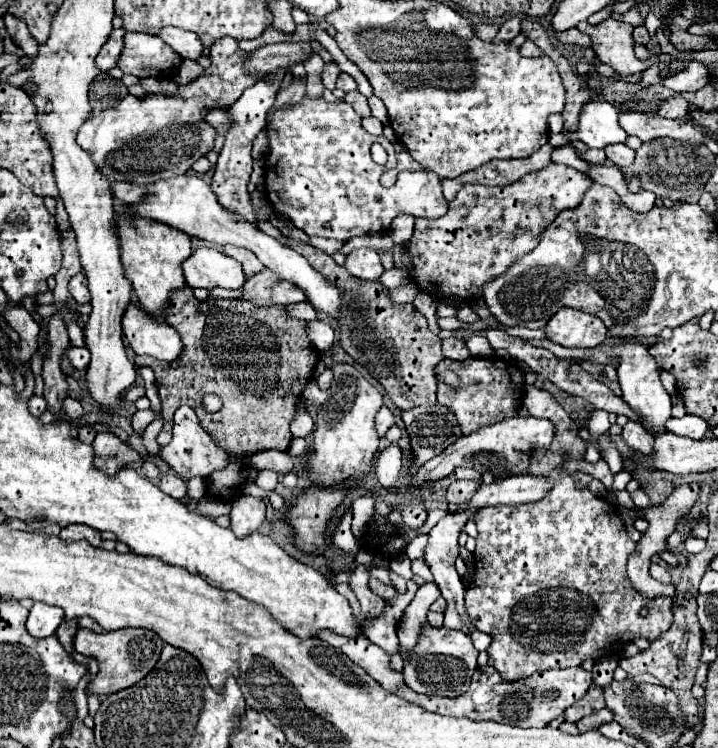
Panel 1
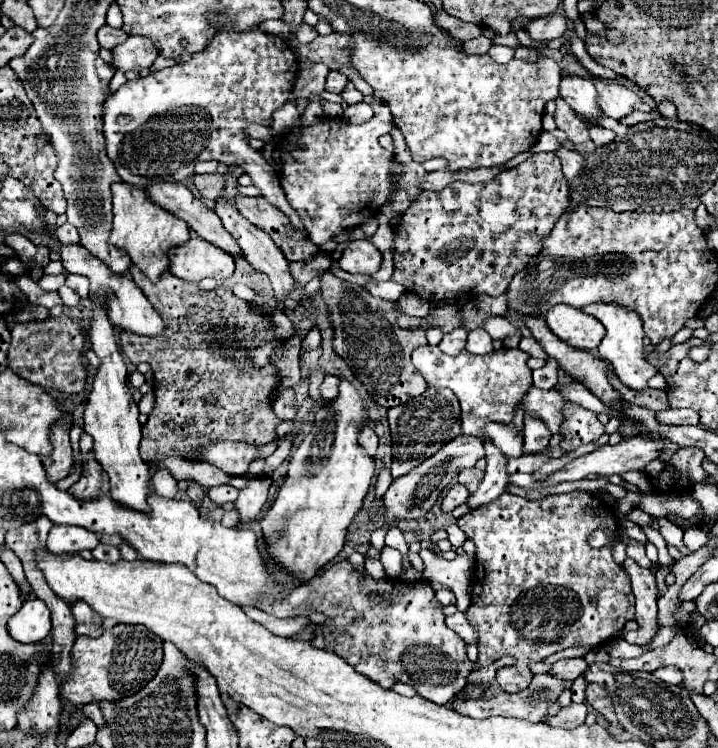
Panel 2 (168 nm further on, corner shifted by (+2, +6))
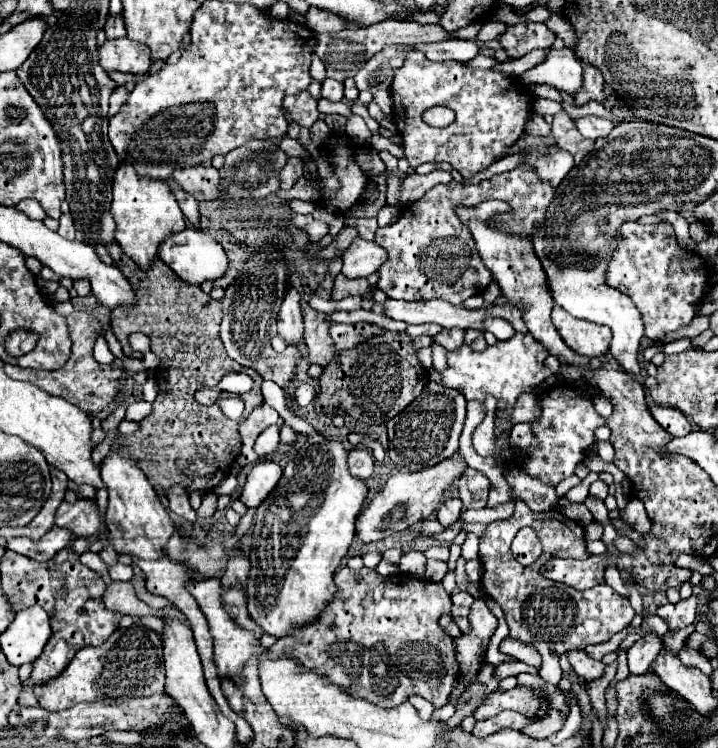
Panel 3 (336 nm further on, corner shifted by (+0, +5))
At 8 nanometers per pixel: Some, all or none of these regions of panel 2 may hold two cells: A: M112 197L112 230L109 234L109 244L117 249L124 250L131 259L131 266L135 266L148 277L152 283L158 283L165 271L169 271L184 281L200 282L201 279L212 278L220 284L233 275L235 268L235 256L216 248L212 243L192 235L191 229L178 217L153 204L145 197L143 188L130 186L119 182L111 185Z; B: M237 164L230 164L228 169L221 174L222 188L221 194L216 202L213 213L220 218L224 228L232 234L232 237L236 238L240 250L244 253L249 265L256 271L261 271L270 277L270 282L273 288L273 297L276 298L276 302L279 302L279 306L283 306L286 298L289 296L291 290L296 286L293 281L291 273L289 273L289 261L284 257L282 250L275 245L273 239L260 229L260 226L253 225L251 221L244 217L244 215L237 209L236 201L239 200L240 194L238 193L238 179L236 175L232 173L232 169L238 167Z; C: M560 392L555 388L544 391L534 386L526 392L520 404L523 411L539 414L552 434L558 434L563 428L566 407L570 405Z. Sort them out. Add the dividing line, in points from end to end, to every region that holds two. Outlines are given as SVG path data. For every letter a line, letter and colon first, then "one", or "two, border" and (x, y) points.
A: two, border (192, 235), (186, 242), (173, 246), (167, 252), (169, 270)
B: one
C: one

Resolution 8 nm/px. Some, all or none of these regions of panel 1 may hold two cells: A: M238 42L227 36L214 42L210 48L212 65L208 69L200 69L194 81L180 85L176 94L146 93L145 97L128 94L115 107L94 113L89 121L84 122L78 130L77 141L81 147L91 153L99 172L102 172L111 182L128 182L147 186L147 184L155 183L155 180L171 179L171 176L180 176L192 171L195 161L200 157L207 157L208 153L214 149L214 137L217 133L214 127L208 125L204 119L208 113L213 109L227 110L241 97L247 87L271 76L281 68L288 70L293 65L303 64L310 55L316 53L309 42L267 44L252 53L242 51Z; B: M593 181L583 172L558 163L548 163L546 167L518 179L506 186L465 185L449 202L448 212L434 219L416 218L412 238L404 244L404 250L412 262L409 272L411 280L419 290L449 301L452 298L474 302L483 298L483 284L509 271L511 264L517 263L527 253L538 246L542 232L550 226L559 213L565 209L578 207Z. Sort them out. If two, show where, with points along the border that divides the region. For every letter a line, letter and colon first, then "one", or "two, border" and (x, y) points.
A: two, border (249, 53), (243, 59), (243, 67), (245, 69), (269, 71), (271, 73)
B: one

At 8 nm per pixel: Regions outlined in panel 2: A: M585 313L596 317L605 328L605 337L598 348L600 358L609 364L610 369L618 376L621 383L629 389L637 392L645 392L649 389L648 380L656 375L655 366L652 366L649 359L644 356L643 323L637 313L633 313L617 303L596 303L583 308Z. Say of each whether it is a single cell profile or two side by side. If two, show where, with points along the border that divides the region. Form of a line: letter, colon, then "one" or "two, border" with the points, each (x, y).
A: one

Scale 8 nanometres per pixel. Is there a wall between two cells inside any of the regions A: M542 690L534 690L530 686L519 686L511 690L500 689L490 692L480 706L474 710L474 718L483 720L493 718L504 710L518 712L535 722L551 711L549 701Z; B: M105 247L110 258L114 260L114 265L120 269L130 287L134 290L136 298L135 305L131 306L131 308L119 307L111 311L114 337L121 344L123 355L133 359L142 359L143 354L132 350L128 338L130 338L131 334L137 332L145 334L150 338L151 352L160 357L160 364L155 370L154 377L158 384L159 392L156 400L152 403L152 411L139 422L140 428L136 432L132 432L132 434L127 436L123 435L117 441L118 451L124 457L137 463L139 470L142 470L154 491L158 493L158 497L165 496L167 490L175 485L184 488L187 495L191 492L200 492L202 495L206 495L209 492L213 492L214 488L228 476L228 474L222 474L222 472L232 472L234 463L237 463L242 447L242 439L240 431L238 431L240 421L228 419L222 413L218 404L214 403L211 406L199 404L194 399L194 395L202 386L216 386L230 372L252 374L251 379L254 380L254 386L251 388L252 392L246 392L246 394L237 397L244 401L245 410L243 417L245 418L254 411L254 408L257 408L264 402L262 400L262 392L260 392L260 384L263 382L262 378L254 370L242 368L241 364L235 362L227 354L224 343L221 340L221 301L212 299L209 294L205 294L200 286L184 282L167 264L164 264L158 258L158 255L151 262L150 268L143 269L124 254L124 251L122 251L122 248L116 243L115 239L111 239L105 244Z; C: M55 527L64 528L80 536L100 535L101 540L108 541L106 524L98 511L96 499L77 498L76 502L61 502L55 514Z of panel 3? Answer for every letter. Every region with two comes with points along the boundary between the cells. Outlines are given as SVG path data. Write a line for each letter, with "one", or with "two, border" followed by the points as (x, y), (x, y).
A: one
B: one
C: one

